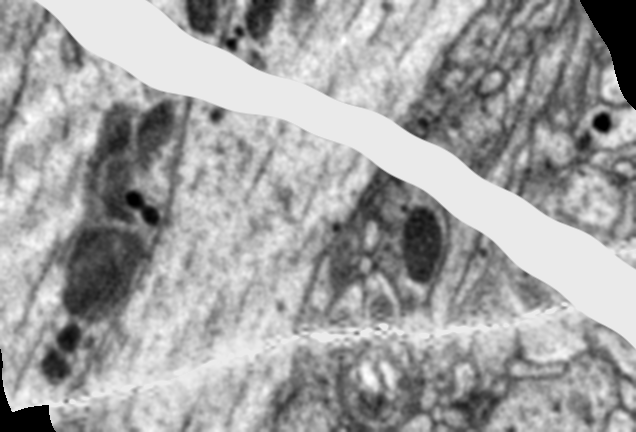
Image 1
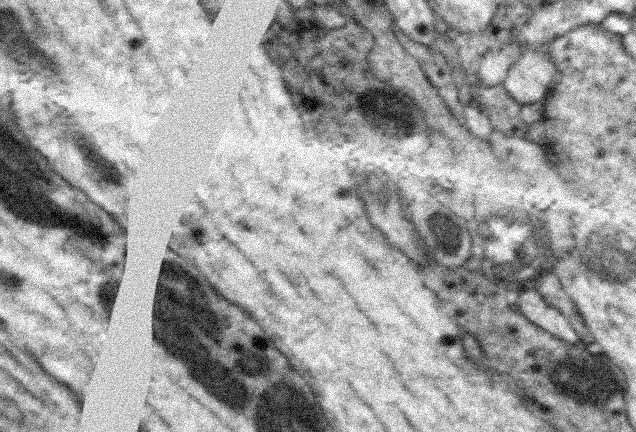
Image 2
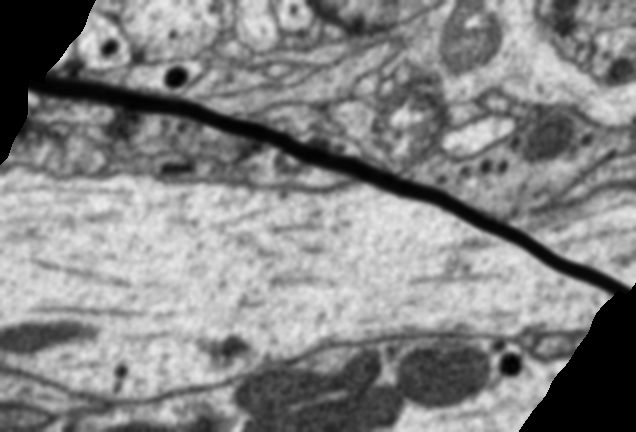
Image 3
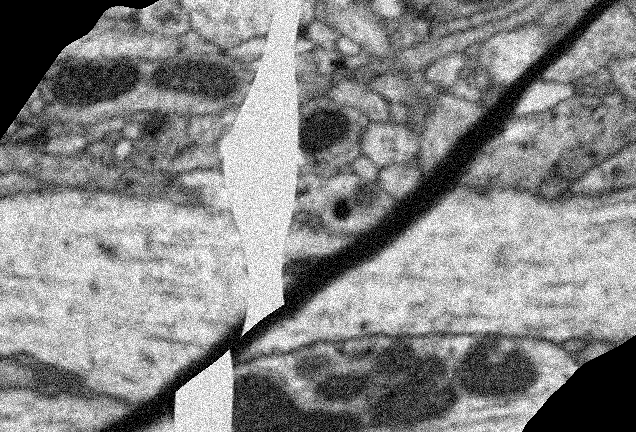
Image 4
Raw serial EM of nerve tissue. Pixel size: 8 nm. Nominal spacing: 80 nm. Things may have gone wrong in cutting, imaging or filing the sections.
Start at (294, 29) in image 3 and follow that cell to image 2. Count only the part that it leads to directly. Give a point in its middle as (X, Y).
(530, 77)

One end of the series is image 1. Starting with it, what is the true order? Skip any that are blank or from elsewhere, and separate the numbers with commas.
1, 2, 3, 4

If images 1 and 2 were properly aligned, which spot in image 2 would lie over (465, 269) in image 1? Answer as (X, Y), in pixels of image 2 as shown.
(438, 86)

